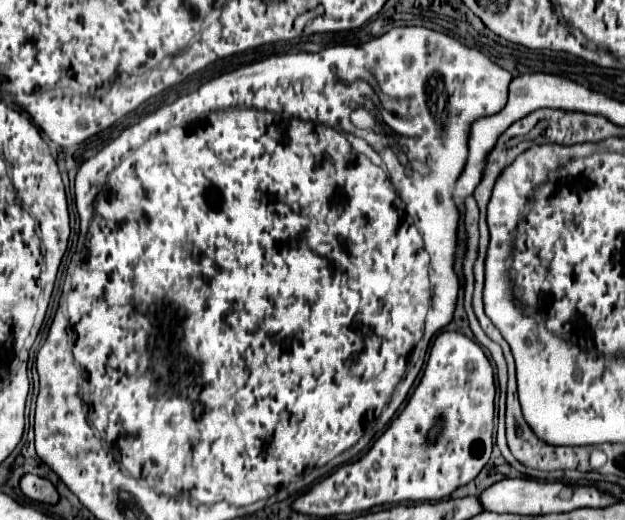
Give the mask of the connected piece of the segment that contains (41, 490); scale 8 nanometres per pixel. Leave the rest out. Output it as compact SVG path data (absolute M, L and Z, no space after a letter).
M25 474L19 482L21 486L21 492L31 498L31 500L37 500L37 502L45 502L45 504L55 504L59 500L59 494L55 490L55 486L41 478L41 476L35 476L35 474Z

